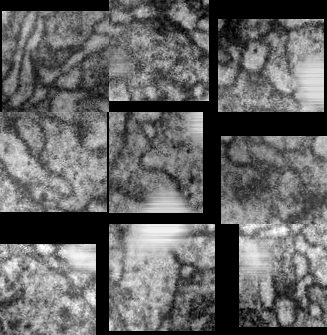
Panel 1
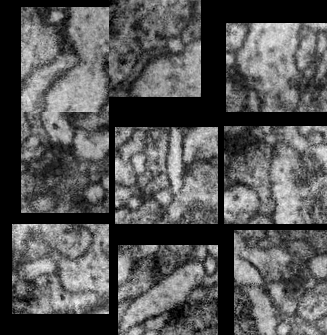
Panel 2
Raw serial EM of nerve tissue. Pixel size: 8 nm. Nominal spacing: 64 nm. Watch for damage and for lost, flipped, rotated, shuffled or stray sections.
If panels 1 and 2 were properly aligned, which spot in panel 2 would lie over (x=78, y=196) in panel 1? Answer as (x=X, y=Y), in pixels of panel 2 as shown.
(x=123, y=322)

